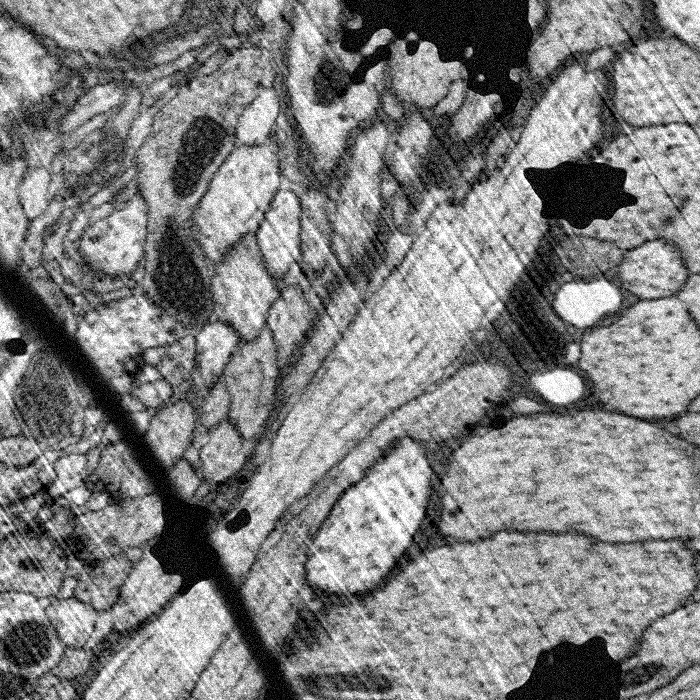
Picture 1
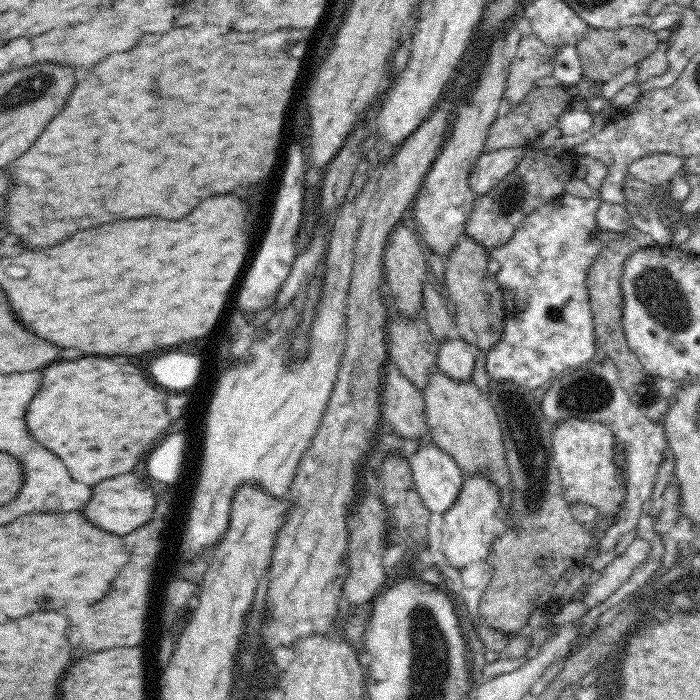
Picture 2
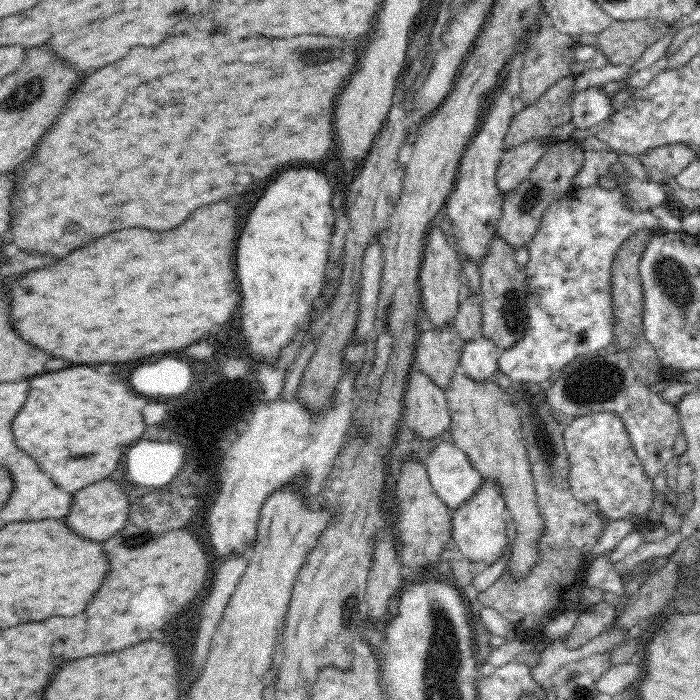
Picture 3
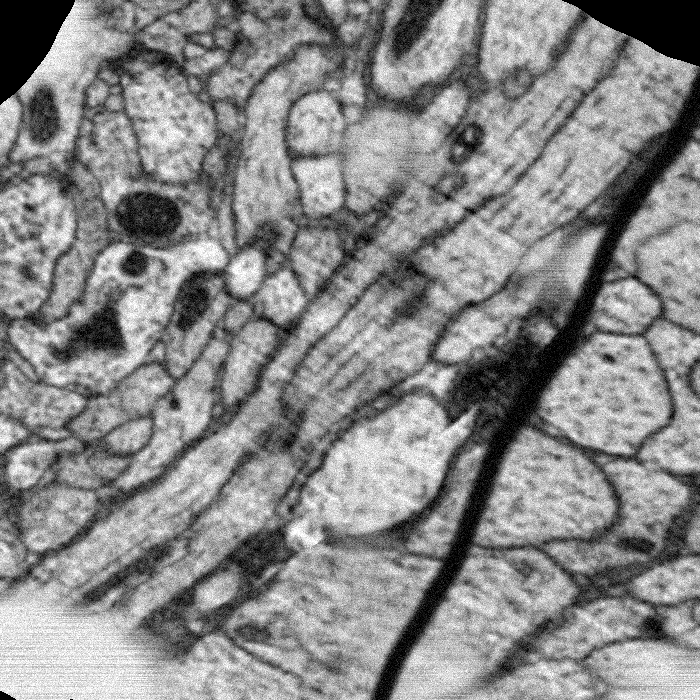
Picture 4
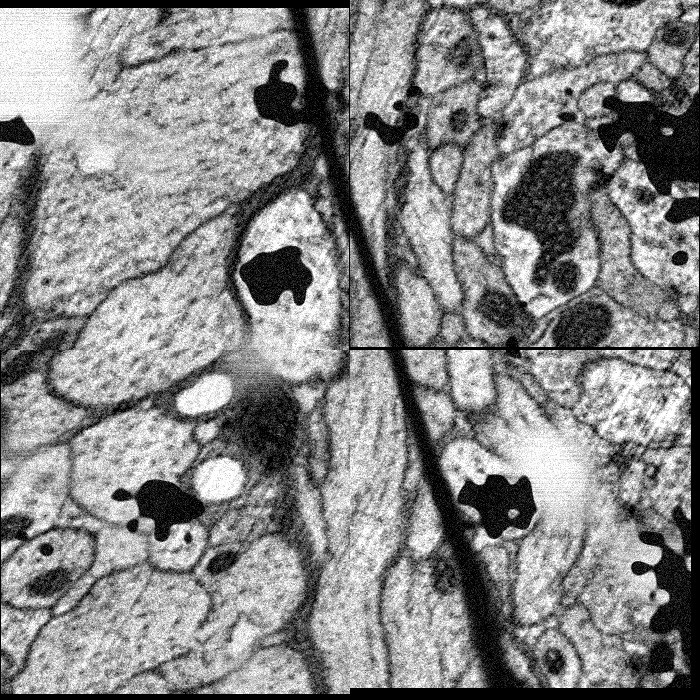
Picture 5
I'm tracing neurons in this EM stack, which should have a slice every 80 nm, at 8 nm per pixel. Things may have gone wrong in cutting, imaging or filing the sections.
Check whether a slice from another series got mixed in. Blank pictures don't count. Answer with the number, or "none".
none

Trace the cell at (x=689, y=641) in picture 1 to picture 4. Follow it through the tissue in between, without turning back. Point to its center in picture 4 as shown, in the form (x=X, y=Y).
(x=534, y=697)

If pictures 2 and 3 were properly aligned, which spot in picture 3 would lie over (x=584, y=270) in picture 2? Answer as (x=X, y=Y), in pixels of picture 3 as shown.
(x=599, y=257)

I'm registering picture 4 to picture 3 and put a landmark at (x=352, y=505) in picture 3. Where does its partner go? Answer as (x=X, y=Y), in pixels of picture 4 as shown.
(x=412, y=245)

